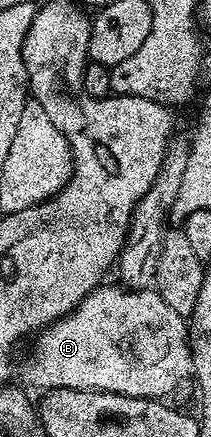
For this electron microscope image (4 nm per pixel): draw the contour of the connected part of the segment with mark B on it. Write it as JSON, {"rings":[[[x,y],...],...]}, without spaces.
{"rings":[[[100,284],[95,289],[90,290],[84,298],[79,301],[79,305],[74,310],[70,310],[63,318],[56,318],[50,326],[43,327],[34,335],[35,343],[31,346],[31,355],[23,362],[23,378],[28,382],[28,387],[36,386],[39,392],[48,390],[56,390],[57,388],[81,388],[82,390],[108,390],[109,392],[117,392],[125,396],[133,396],[134,398],[154,398],[156,400],[170,399],[170,394],[182,384],[188,381],[191,374],[191,345],[189,344],[189,336],[187,328],[188,319],[184,315],[173,312],[173,308],[169,308],[169,304],[165,304],[165,300],[161,300],[161,296],[155,289],[131,290],[126,289],[122,285],[107,286],[108,284]]]}

